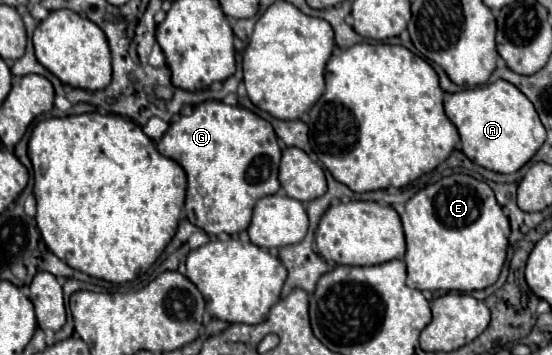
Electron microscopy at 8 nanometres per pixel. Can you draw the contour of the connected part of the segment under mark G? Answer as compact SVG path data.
M218 100L202 102L192 114L172 122L156 146L160 154L176 160L186 170L186 216L210 236L222 232L232 236L246 230L256 200L276 194L280 188L278 138L266 120L242 106L228 106Z

